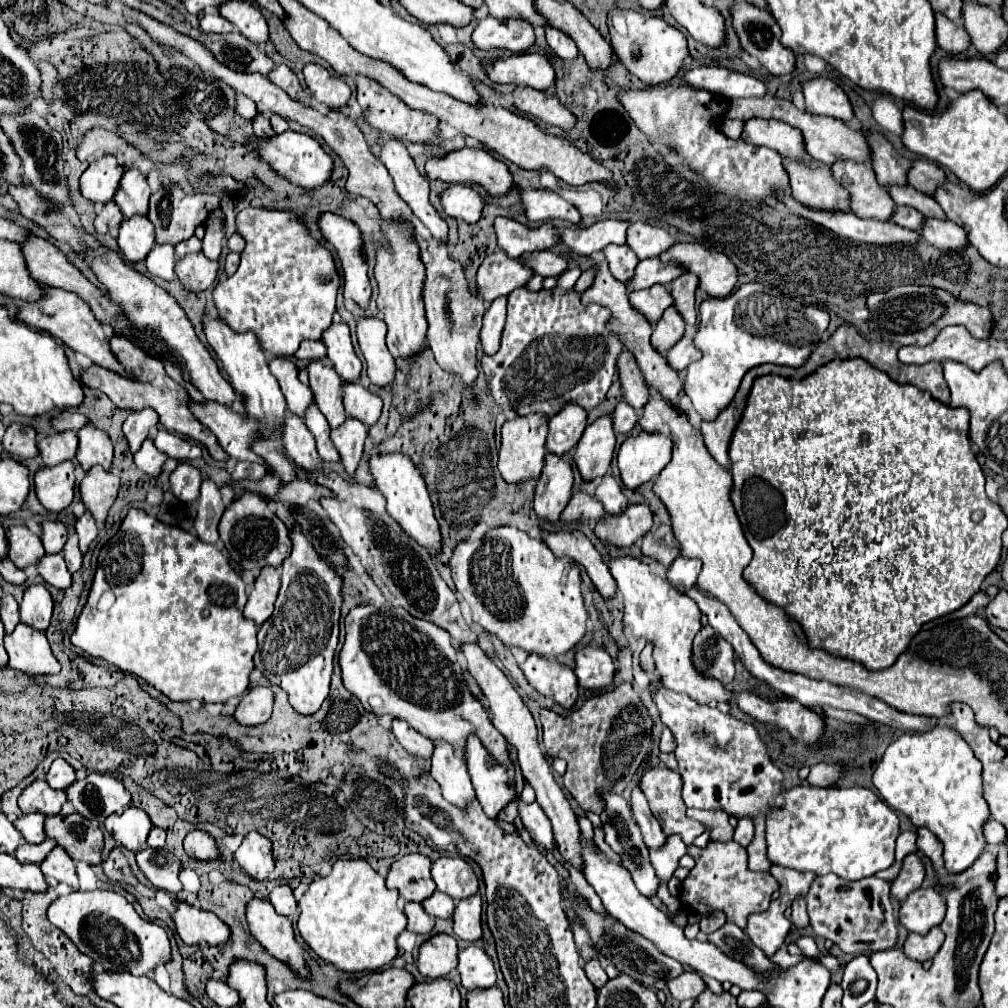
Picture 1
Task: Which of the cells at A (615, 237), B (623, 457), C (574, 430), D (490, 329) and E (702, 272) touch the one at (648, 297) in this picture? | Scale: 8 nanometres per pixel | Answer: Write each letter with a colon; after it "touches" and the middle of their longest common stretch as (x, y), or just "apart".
A: apart
B: apart
C: apart
D: apart
E: apart

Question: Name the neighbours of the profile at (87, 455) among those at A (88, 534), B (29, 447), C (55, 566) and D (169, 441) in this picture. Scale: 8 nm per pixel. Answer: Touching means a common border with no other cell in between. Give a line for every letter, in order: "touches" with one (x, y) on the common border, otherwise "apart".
A: apart
B: apart
C: apart
D: apart

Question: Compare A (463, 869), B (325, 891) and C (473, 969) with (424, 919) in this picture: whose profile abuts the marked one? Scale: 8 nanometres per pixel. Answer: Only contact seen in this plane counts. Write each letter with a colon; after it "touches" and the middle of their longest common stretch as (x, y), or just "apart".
A: apart
B: touches (406, 917)
C: apart

